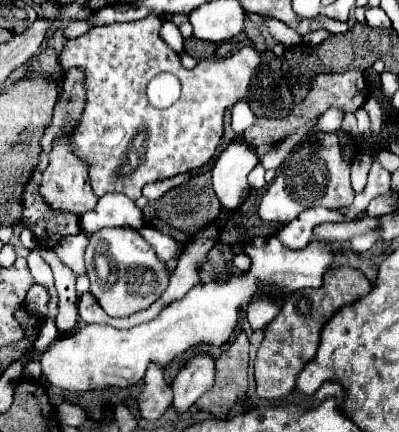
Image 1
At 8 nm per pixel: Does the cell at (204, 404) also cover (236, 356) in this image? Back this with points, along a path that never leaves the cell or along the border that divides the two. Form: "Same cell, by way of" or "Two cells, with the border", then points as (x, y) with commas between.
Same cell, by way of (231, 386)

